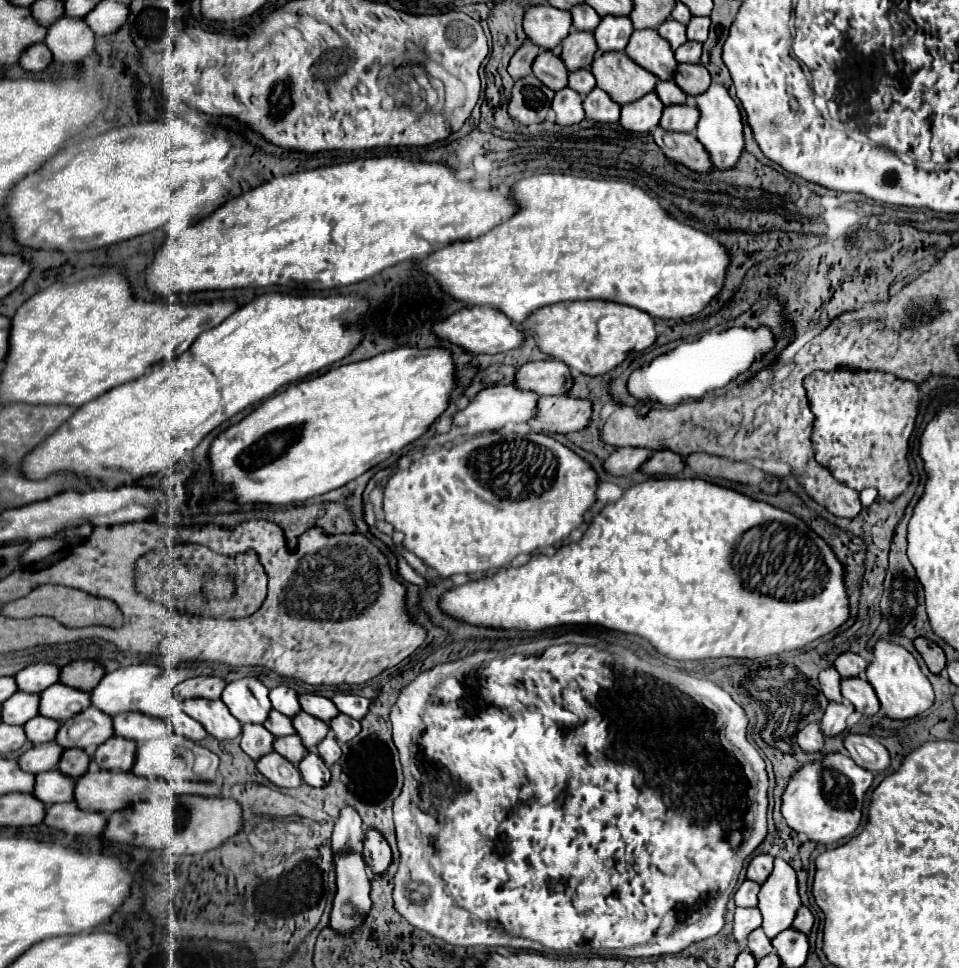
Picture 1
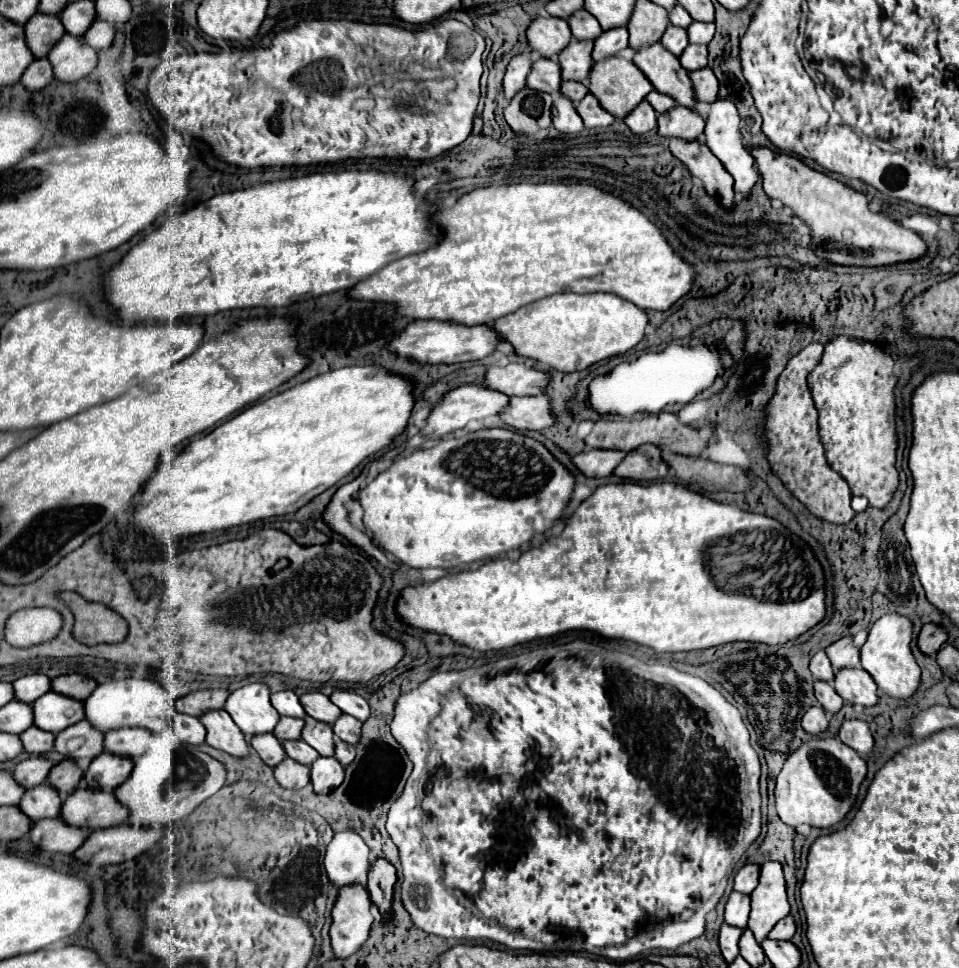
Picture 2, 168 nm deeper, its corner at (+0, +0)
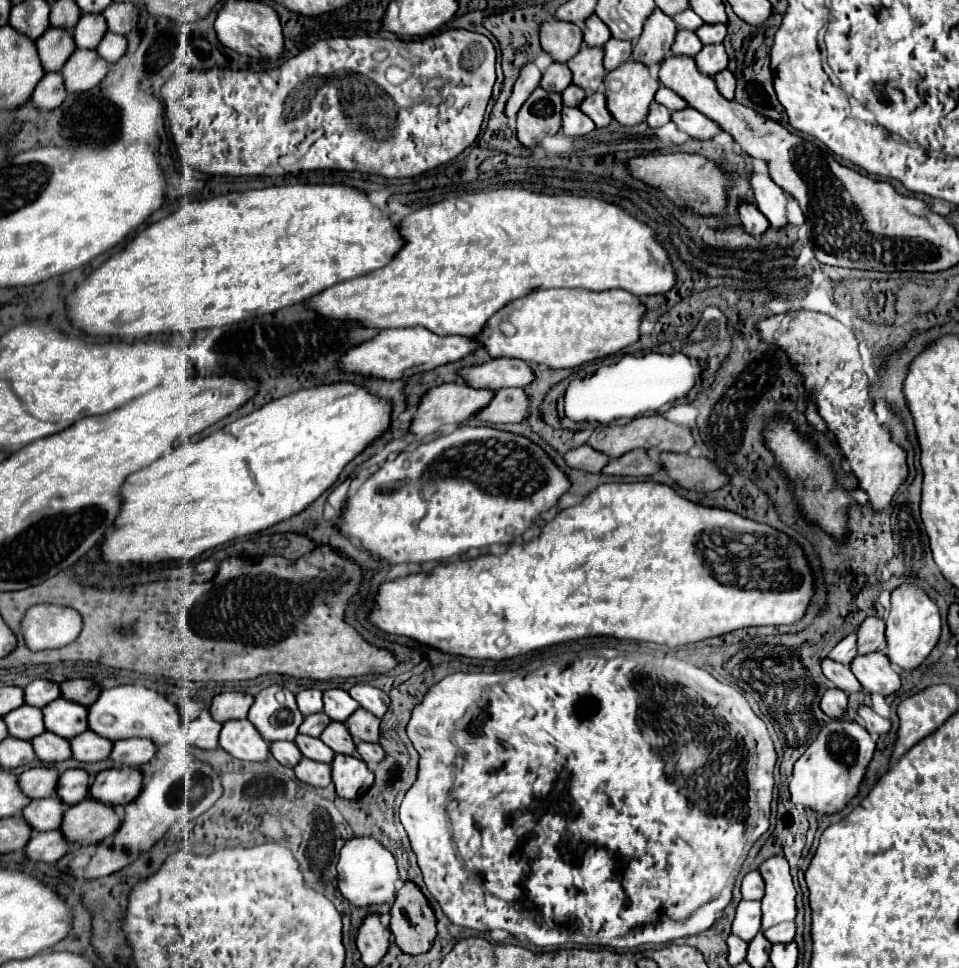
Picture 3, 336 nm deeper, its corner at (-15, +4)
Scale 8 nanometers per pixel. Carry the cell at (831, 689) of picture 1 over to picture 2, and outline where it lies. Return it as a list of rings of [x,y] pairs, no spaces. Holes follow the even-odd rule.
[[[820,650],[812,660],[810,660],[810,672],[816,680],[822,680],[822,682],[828,682],[832,684],[834,682],[834,670],[830,666],[830,660],[828,656],[824,654],[824,650]]]

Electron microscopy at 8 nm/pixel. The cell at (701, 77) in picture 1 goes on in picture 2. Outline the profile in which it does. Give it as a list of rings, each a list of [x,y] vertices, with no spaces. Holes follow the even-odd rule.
[[[700,68],[694,72],[688,72],[692,84],[694,84],[694,98],[698,102],[712,102],[718,98],[718,80],[712,74],[710,68]]]

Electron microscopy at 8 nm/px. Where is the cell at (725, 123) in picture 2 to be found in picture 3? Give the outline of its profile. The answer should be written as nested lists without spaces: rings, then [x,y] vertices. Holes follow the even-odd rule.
[[[753,174],[751,186],[755,192],[757,208],[765,214],[775,230],[781,230],[789,224],[787,218],[787,198],[785,192],[769,178],[769,174]]]

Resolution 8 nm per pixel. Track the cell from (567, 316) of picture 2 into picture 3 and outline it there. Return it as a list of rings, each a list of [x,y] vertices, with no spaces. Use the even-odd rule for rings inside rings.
[[[548,289],[535,290],[523,298],[511,300],[505,308],[495,312],[483,330],[475,334],[475,340],[481,342],[481,350],[491,358],[519,358],[545,364],[549,368],[575,368],[585,362],[615,354],[639,340],[639,322],[645,314],[641,300],[627,290],[603,290],[593,292],[585,289]]]

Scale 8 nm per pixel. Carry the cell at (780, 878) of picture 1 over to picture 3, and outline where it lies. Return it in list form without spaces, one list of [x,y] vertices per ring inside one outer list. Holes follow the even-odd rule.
[[[771,856],[759,866],[759,874],[765,880],[765,896],[761,900],[763,930],[795,920],[795,886],[789,874],[789,864],[783,856]]]

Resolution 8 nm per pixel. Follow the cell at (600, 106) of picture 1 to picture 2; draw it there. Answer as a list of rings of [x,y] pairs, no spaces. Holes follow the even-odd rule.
[[[588,94],[580,104],[578,104],[578,114],[584,120],[586,128],[604,128],[610,126],[614,122],[614,116],[610,112],[606,112],[600,102],[596,100],[594,94]]]

